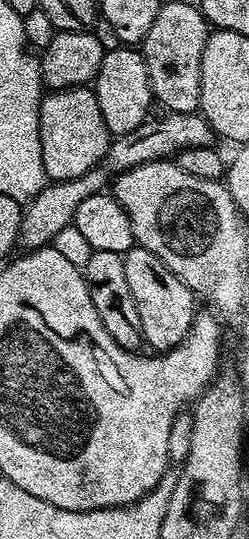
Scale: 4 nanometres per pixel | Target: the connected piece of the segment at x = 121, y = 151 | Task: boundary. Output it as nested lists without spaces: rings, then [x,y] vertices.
[[[167,113],[162,117],[166,118],[154,123],[147,120],[138,130],[117,135],[111,141],[110,149],[106,152],[104,164],[93,166],[87,174],[76,180],[50,182],[35,198],[31,198],[29,202],[25,203],[22,211],[22,223],[20,224],[20,236],[18,237],[19,243],[23,247],[26,245],[27,251],[39,250],[41,246],[51,245],[55,241],[53,238],[65,226],[67,229],[73,223],[74,213],[80,200],[84,200],[90,194],[105,191],[111,185],[112,176],[123,174],[125,170],[131,170],[145,162],[166,160],[183,150],[208,146],[215,141],[216,135],[201,113]]]

